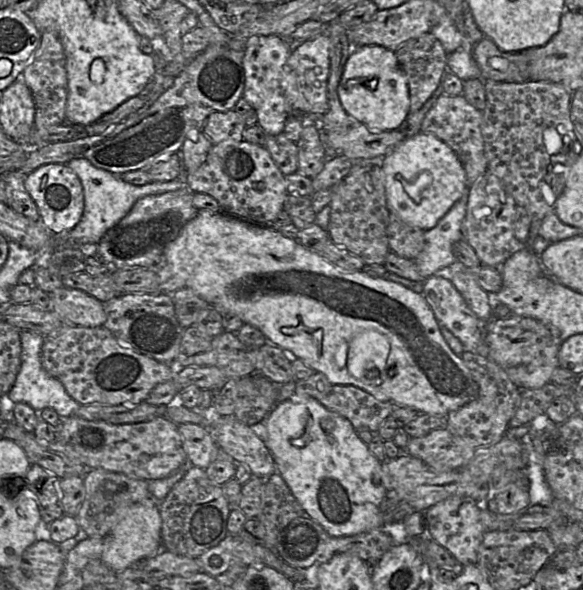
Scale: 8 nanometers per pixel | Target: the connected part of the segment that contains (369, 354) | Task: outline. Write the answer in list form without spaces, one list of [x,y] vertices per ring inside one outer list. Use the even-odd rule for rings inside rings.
[[[199,210],[196,216],[183,227],[177,238],[165,249],[163,264],[170,267],[174,273],[185,281],[186,287],[192,289],[216,311],[219,311],[223,317],[224,314],[230,313],[238,316],[244,324],[250,324],[258,328],[265,335],[268,342],[283,350],[291,351],[297,358],[305,361],[315,372],[323,373],[332,384],[353,385],[365,390],[380,401],[388,401],[396,405],[414,408],[420,414],[443,417],[446,417],[451,411],[474,401],[479,395],[479,386],[472,373],[464,365],[461,355],[456,355],[446,343],[440,325],[422,294],[384,278],[372,277],[363,271],[343,270],[330,263],[319,253],[305,248],[298,240],[285,237],[265,225],[249,223],[223,211]],[[372,369],[380,371],[379,378],[368,379],[366,377],[366,373]]]

